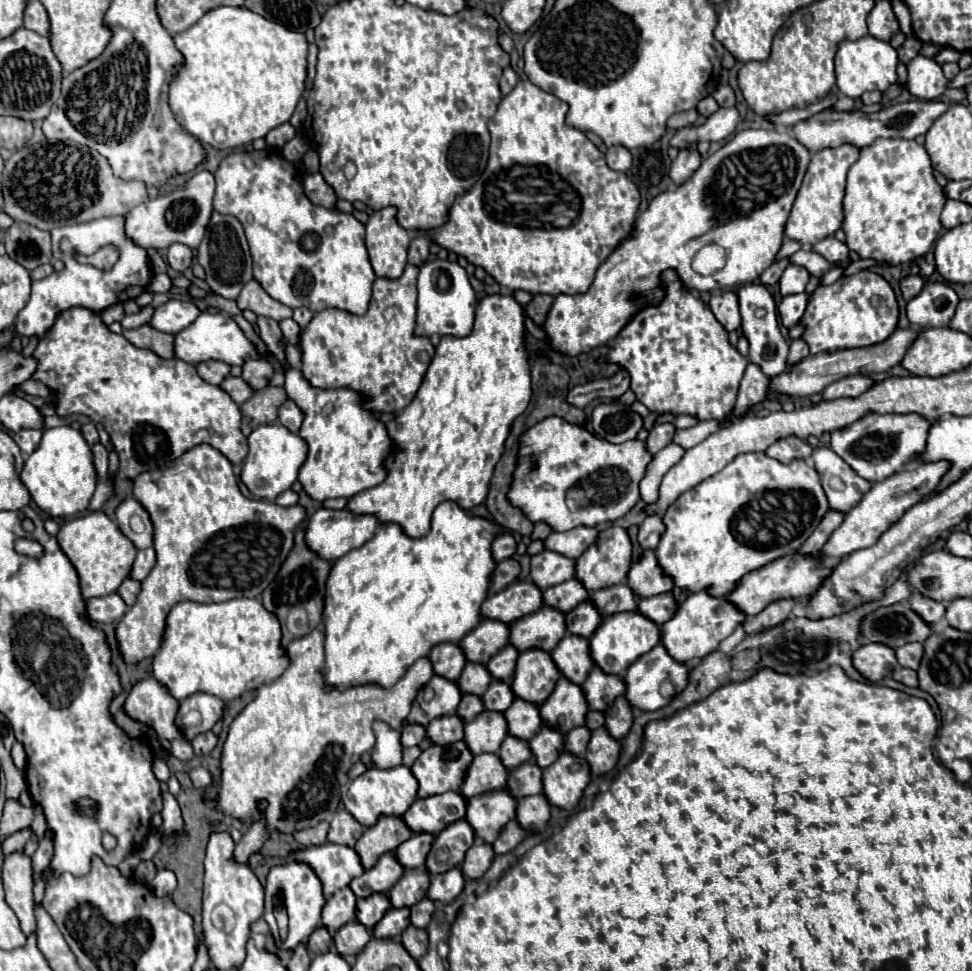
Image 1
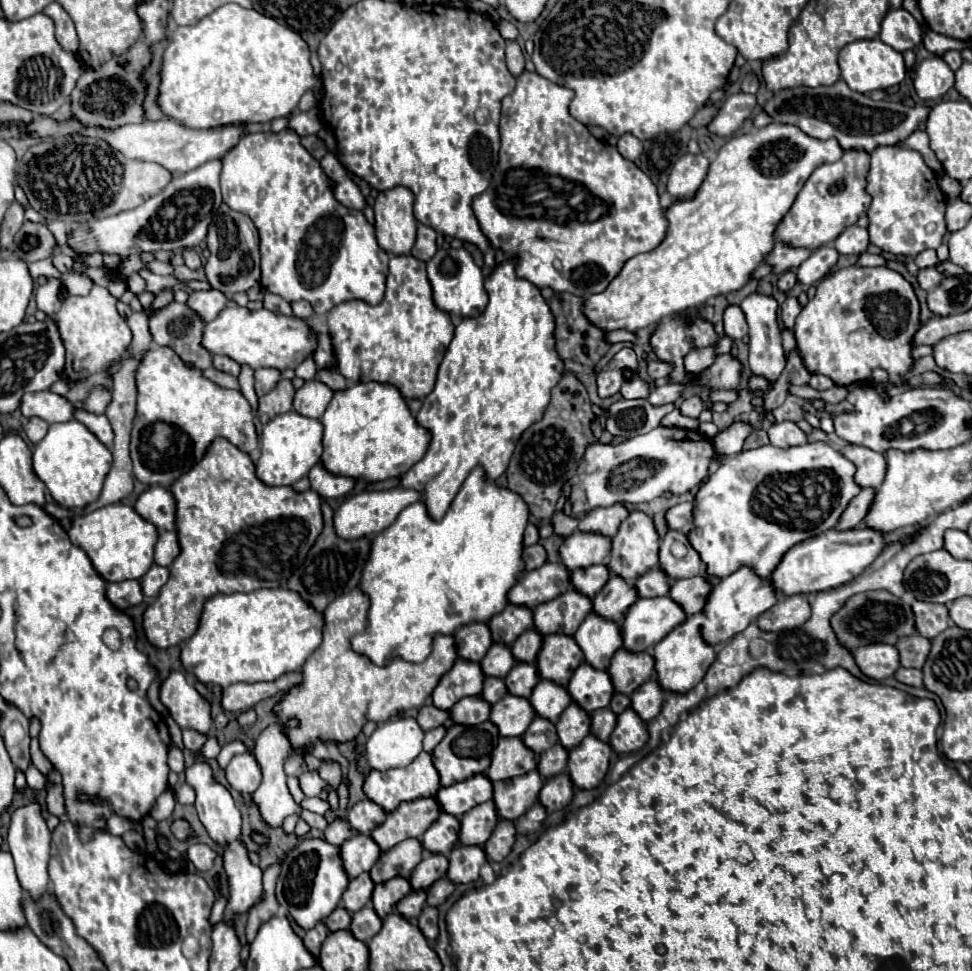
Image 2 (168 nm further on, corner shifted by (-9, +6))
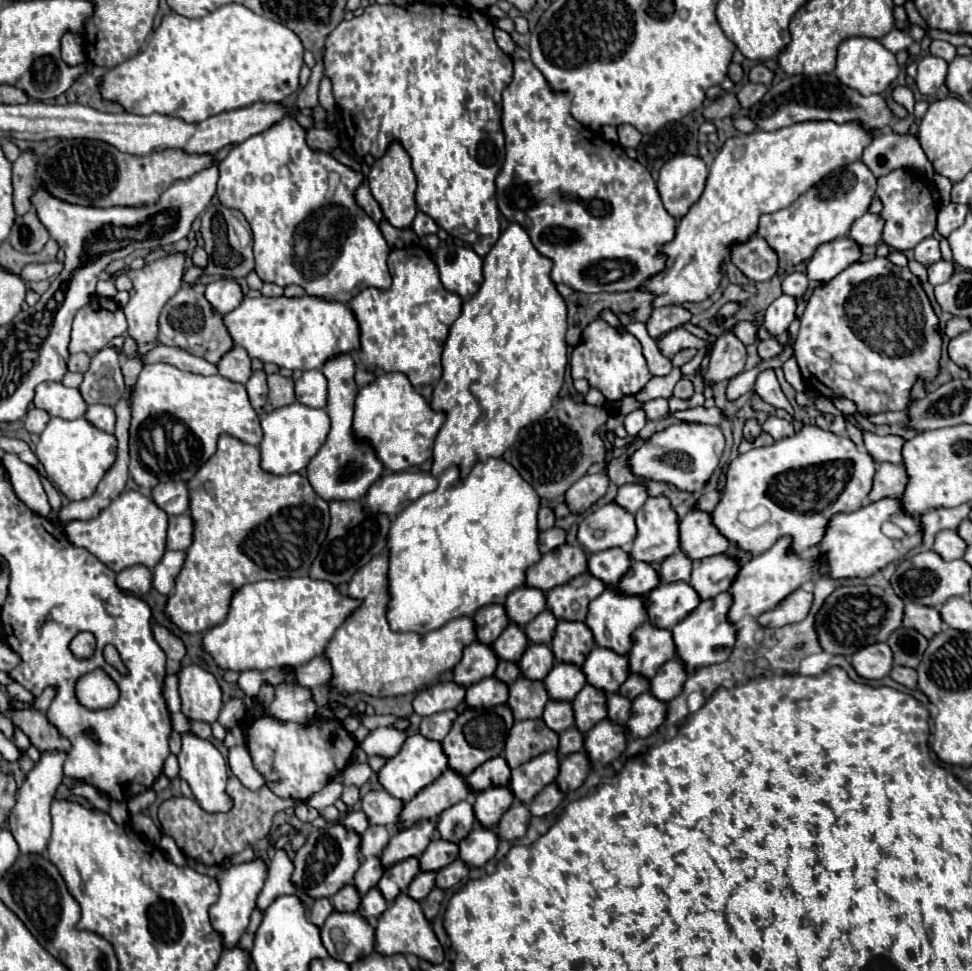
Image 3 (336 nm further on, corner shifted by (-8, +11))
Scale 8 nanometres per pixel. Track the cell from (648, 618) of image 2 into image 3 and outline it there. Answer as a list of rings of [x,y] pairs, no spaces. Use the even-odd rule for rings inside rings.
[[[668,582],[648,594],[646,606],[650,622],[658,628],[674,628],[700,604],[698,592],[688,582]]]

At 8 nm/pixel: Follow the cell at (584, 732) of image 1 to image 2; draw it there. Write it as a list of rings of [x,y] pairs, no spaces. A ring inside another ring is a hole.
[[[597,709],[591,713],[591,735],[595,735],[599,741],[607,741],[617,717],[609,709]]]

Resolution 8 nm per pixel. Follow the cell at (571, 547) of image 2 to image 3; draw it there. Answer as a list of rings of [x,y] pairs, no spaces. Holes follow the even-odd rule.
[[[614,500],[590,512],[580,528],[578,528],[578,542],[588,552],[602,552],[608,548],[628,548],[636,538],[636,518],[632,512],[624,510]],[[604,530],[602,538],[596,538],[594,532]]]

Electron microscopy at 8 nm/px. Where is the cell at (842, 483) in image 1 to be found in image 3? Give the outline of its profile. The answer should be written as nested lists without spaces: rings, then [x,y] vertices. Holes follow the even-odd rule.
[[[862,432],[862,436],[866,450],[876,462],[902,462],[902,446],[906,442],[902,436],[876,436],[872,432]]]

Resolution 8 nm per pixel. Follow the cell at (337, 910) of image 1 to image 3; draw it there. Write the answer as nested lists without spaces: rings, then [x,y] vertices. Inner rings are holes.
[[[376,856],[366,858],[360,864],[360,868],[358,868],[356,876],[354,876],[354,884],[360,890],[360,894],[366,894],[370,888],[374,888],[378,884],[382,874],[384,874],[384,868],[380,864],[380,858],[376,858]]]

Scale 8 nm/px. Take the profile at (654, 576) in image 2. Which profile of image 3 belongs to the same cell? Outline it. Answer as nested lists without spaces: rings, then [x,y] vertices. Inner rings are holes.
[[[678,550],[678,552],[674,552],[674,556],[668,556],[662,562],[658,572],[662,576],[662,582],[676,582],[676,580],[688,582],[690,574],[692,574],[692,560],[688,558],[686,552]]]

